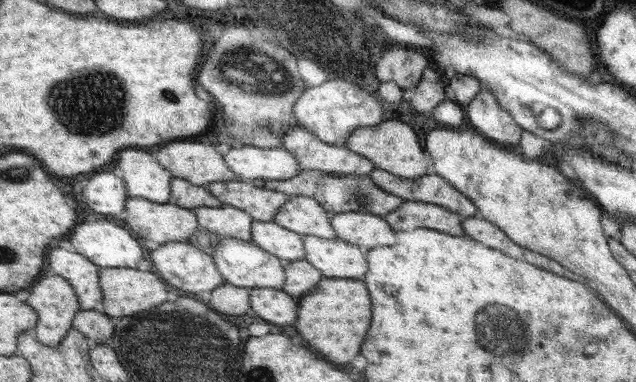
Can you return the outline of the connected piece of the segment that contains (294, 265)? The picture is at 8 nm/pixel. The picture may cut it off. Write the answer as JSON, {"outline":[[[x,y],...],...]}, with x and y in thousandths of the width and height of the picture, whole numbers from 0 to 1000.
{"outline":[[[480,678],[461,686],[447,683],[445,688],[447,712],[450,715],[445,764],[454,767],[456,775],[464,780],[492,759],[508,725],[497,699],[486,691]]]}

